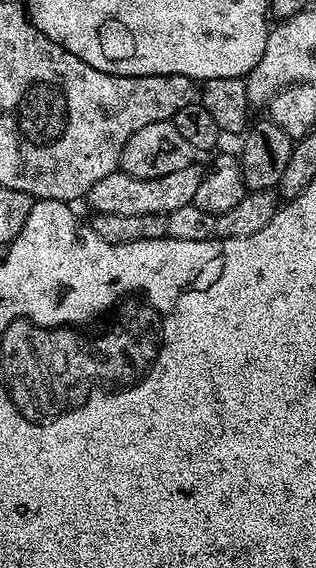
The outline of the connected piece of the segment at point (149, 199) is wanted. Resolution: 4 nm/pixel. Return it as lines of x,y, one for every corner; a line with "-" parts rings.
192,162
185,170
177,170
174,174
165,174
165,178
133,178
121,170
116,170
97,186
93,186
85,197
91,203
92,213
113,214
121,216
166,216
173,210
186,204
195,203
197,186
201,186
204,169

